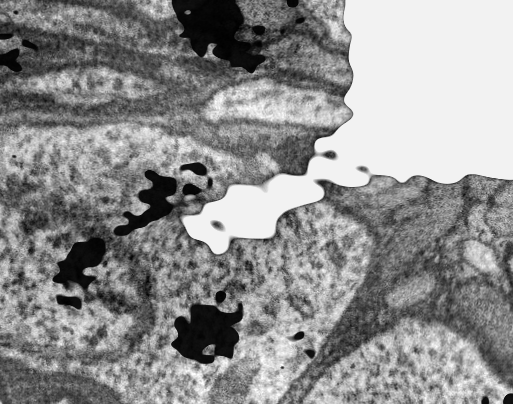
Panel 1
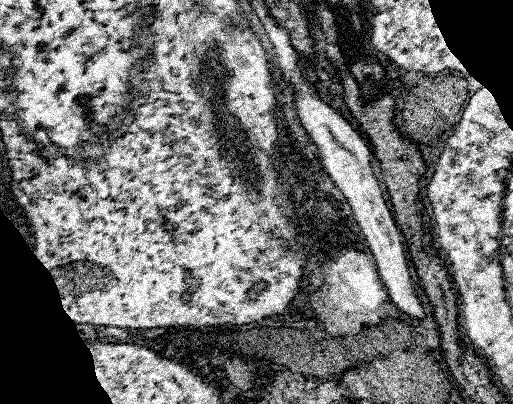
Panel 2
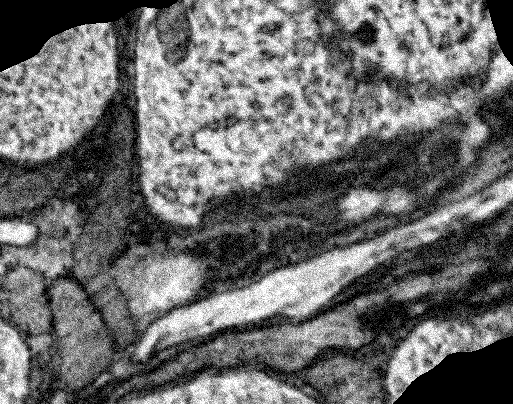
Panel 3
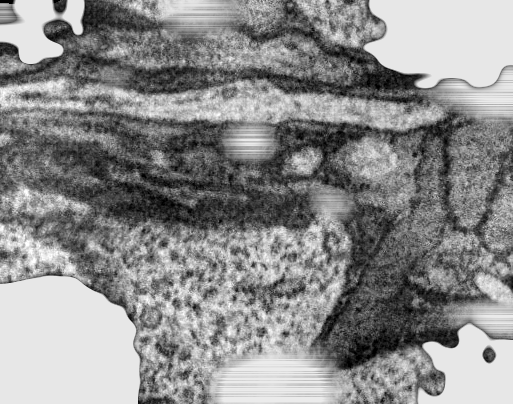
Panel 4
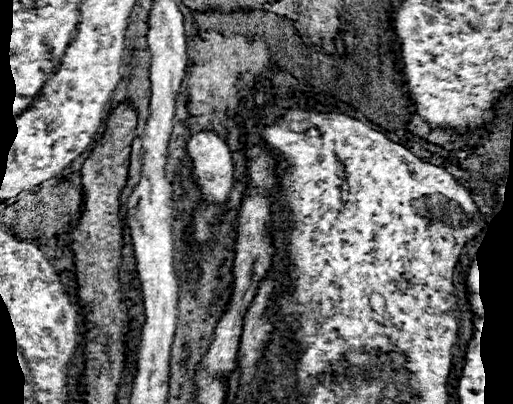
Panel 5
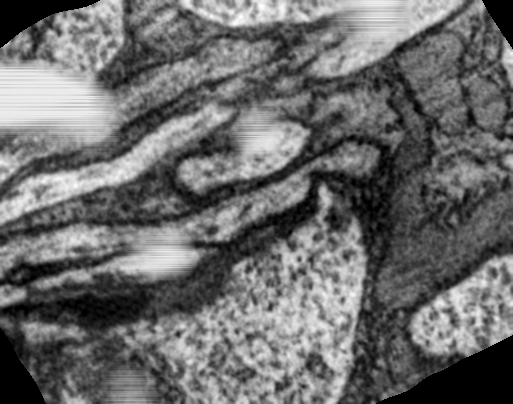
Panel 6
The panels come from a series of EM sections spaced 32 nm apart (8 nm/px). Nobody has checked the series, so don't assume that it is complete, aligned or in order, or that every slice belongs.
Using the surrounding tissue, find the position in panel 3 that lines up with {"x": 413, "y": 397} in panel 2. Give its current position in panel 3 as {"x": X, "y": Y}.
{"x": 69, "y": 352}

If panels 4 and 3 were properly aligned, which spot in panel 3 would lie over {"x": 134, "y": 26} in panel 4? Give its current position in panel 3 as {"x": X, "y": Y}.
{"x": 450, "y": 302}

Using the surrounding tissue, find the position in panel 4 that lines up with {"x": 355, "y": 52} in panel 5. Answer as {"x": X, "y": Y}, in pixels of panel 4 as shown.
{"x": 405, "y": 308}

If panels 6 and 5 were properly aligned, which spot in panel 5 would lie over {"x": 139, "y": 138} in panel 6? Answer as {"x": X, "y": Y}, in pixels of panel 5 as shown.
{"x": 140, "y": 277}

